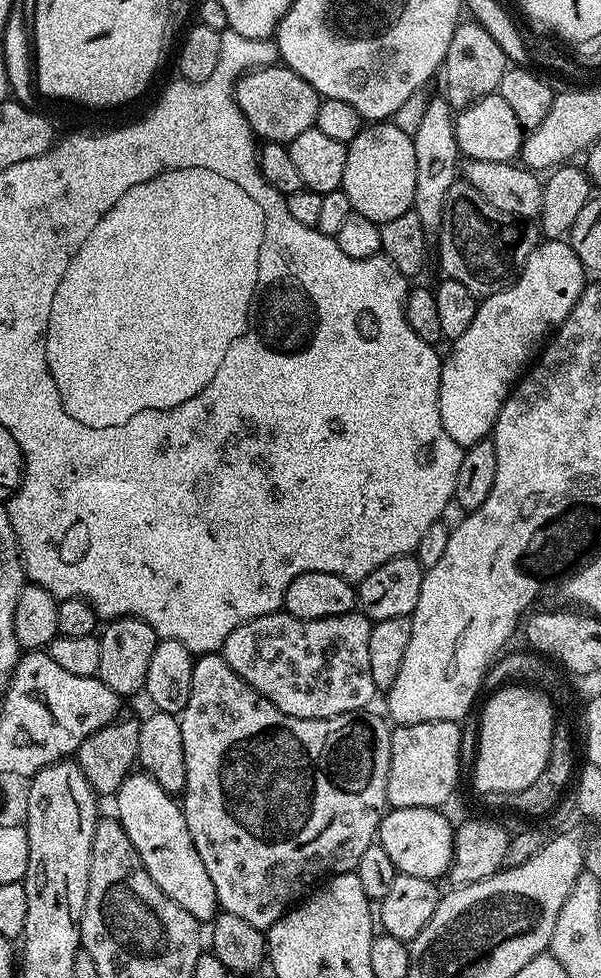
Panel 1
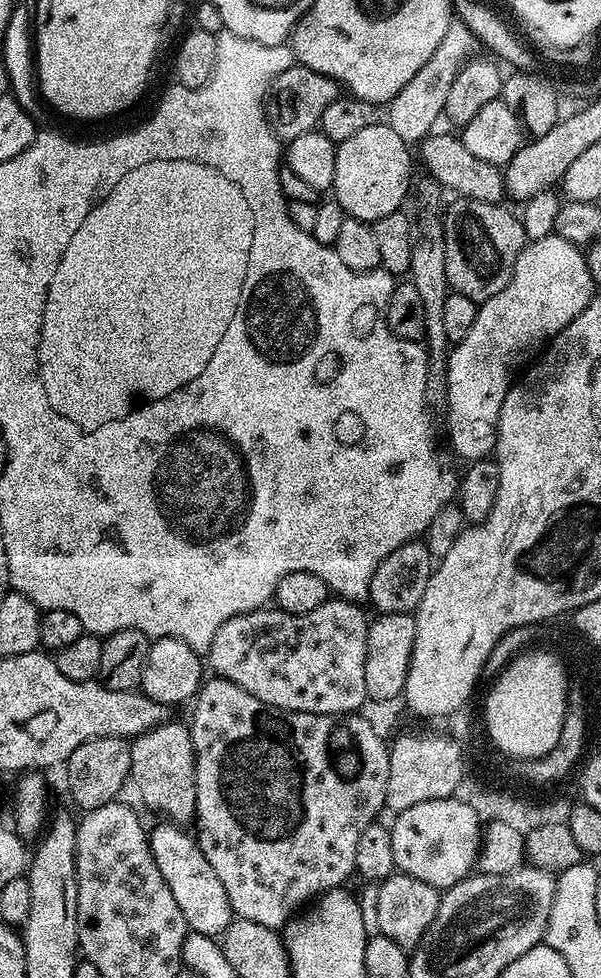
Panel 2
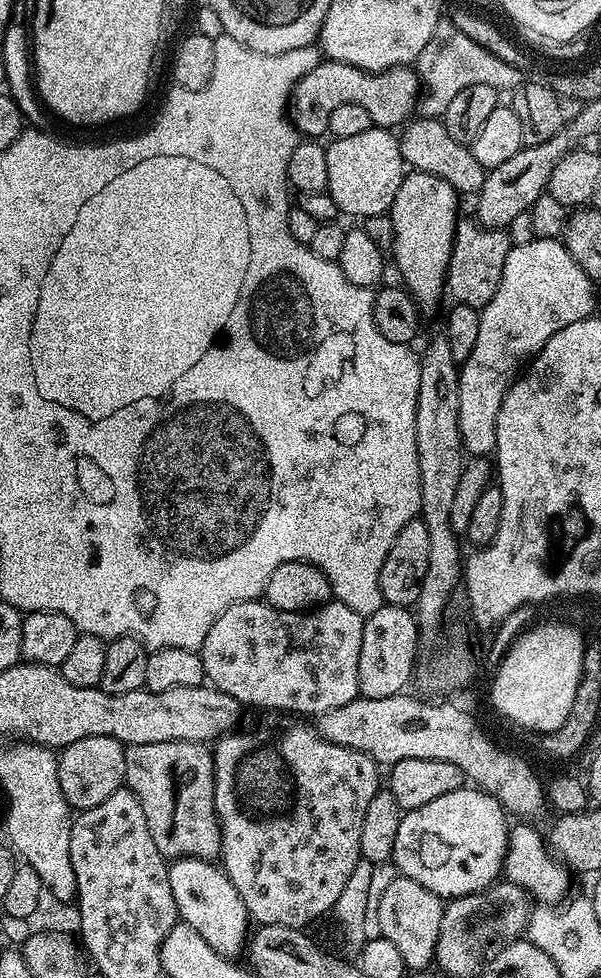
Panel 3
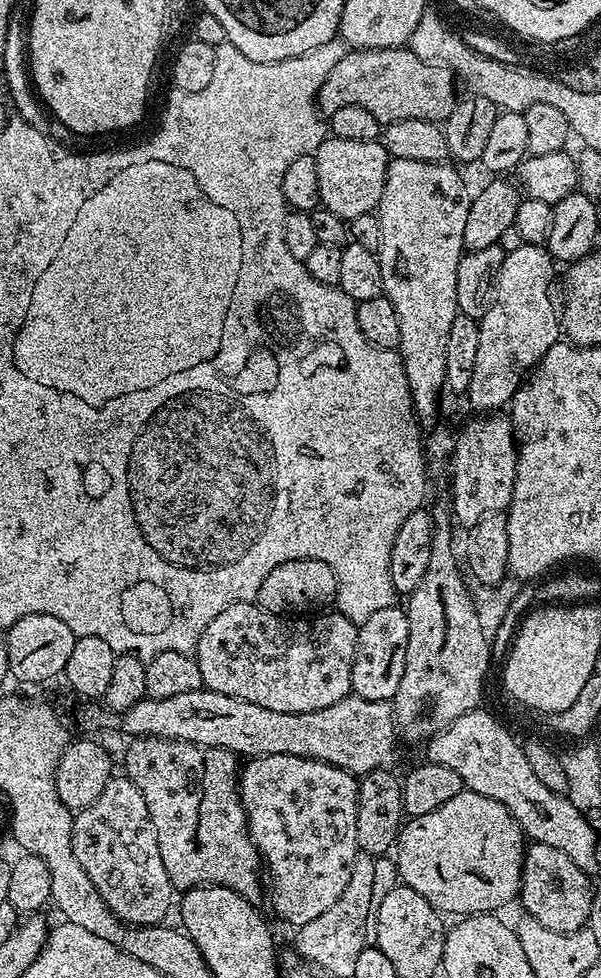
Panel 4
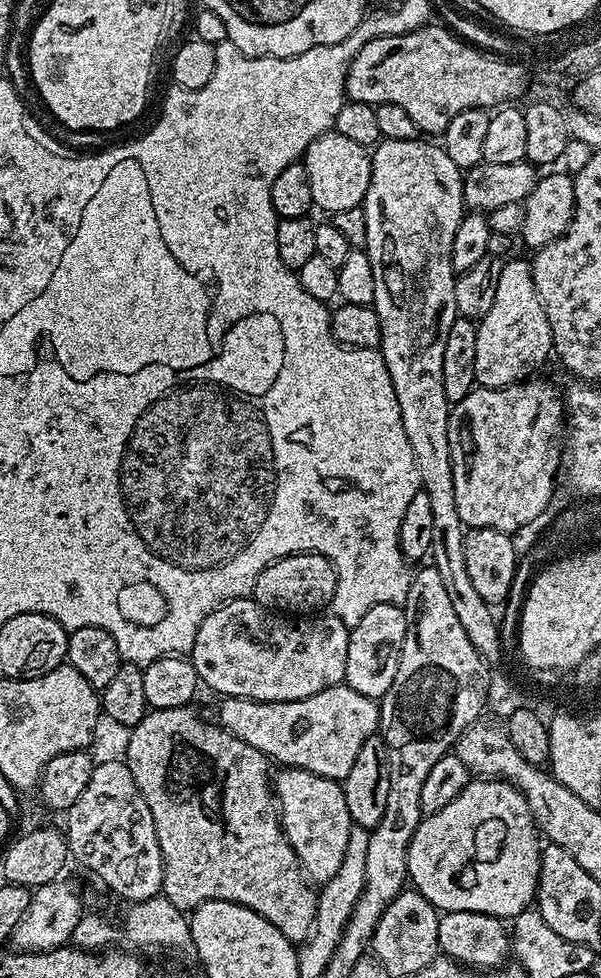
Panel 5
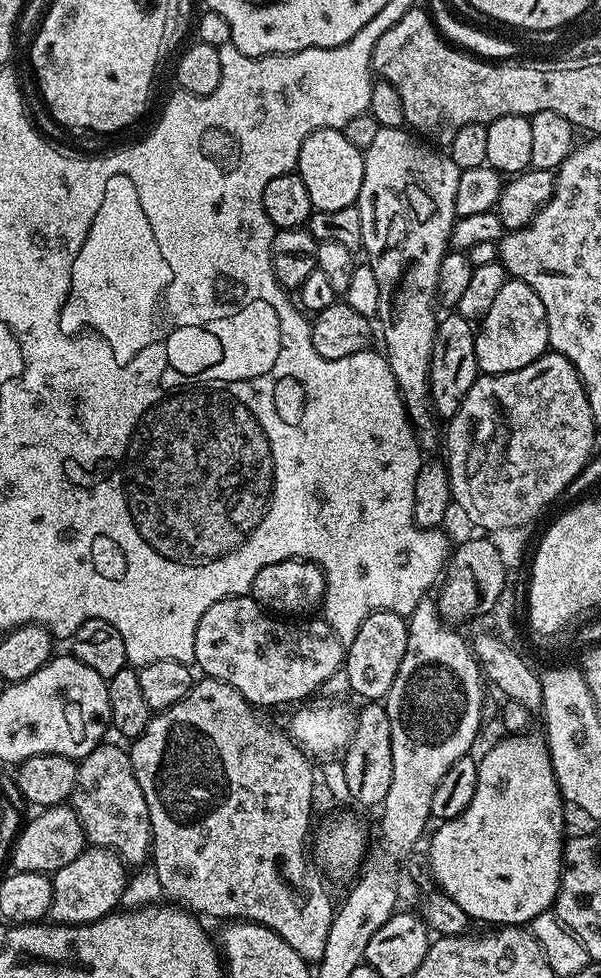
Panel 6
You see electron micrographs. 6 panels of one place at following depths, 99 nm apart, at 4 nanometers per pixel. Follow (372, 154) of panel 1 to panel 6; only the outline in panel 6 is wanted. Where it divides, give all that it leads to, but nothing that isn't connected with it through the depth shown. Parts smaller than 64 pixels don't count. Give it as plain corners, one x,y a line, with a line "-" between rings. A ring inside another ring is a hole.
319,128
314,130
302,142
302,150
298,150
298,162
295,171
300,173
302,182
306,182
306,191
310,194
310,202
315,211
342,210
342,206
355,204
362,190
362,174
364,173
364,153
344,137
339,128

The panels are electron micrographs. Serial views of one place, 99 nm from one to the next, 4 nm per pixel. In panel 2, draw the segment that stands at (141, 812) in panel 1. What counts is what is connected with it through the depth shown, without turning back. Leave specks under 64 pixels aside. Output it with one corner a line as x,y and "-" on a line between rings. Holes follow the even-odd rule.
160,822
156,829
151,829
148,844
152,848
154,862
158,862
158,870
162,870
162,878
166,878
166,886
170,886
174,902
178,902
178,910
182,910
182,918
188,923
189,929
219,938
234,919
230,898
226,894
226,886
218,882
218,874
214,874
210,862
206,862
206,854
202,854
195,839
184,832
187,831
183,827

